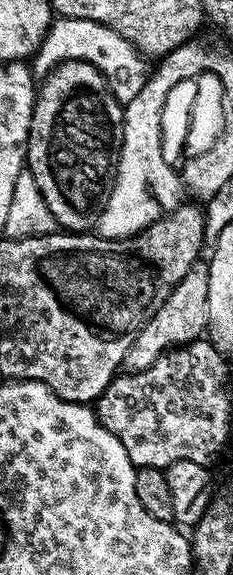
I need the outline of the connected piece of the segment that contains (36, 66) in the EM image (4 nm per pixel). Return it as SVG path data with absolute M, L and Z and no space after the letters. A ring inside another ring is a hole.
M56 16L47 28L38 51L30 58L29 68L36 78L42 79L56 65L66 61L88 61L89 64L96 65L103 72L103 78L109 83L113 95L124 107L134 99L137 91L141 91L141 87L145 87L149 76L148 58L142 56L134 45L107 25L84 17Z

